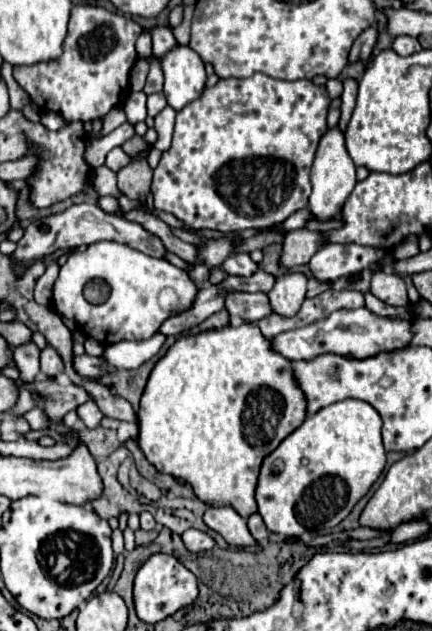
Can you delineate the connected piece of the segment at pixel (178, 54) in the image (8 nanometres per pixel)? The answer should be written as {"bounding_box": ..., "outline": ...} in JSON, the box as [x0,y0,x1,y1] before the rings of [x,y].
{"bounding_box":[159,44,207,110],"outline":[[[177,44],[163,58],[159,58],[159,62],[165,74],[163,92],[173,110],[181,110],[187,102],[201,96],[207,74],[203,60],[195,50]]]}

